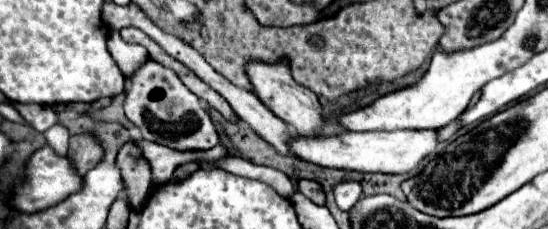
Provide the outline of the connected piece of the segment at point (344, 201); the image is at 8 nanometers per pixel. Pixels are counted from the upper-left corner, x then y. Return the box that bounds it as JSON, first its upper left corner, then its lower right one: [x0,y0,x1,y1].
[334,183,362,209]

